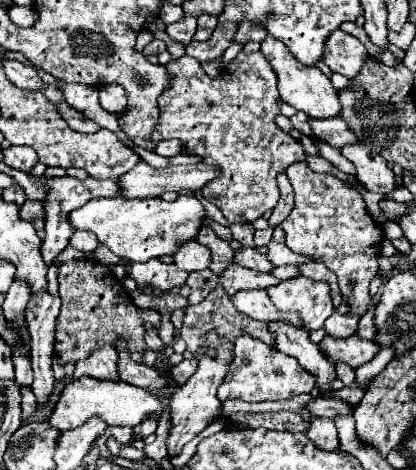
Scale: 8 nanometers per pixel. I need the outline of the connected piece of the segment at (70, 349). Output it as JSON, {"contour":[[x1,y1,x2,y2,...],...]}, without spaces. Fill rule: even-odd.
{"contour":[[76,259,60,265,60,297,62,309,56,327,56,353,60,353,62,363,84,359,96,345,112,343,116,335,126,335,130,339,130,353,134,361,144,359,146,351,146,329,144,323,152,323,160,329,160,313,152,309,141,309,132,303,122,283,112,275,112,269,94,259]]}

